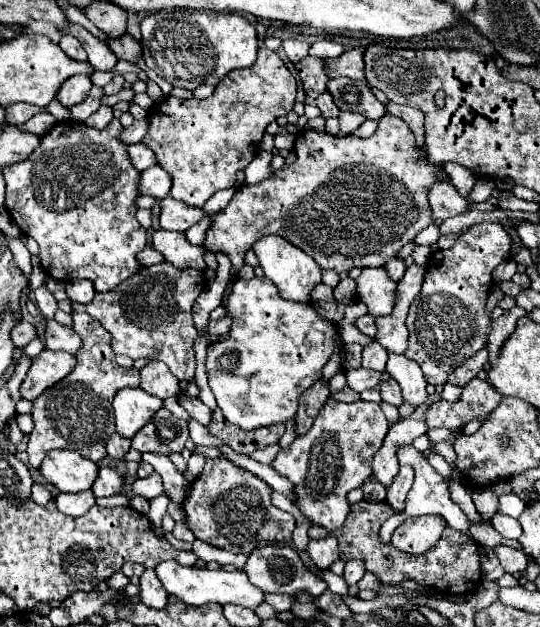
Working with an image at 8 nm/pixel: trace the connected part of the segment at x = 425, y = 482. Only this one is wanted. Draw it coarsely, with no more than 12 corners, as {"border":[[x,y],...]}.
{"border":[[411,445],[397,449],[415,483],[405,515],[441,515],[469,535],[469,519],[453,503],[449,483]]}

